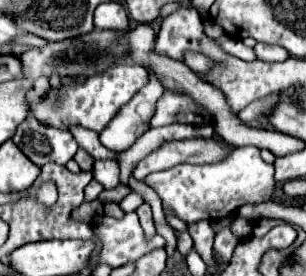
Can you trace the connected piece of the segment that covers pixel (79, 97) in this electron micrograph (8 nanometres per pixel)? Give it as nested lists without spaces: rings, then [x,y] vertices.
[[[118,64],[112,66],[104,74],[94,74],[84,82],[68,82],[58,88],[50,88],[42,98],[34,96],[28,100],[30,114],[36,120],[44,120],[44,124],[52,124],[54,128],[70,130],[72,126],[82,126],[94,132],[102,132],[106,124],[118,114],[118,110],[128,104],[128,100],[140,92],[148,84],[148,72],[136,64]]]

